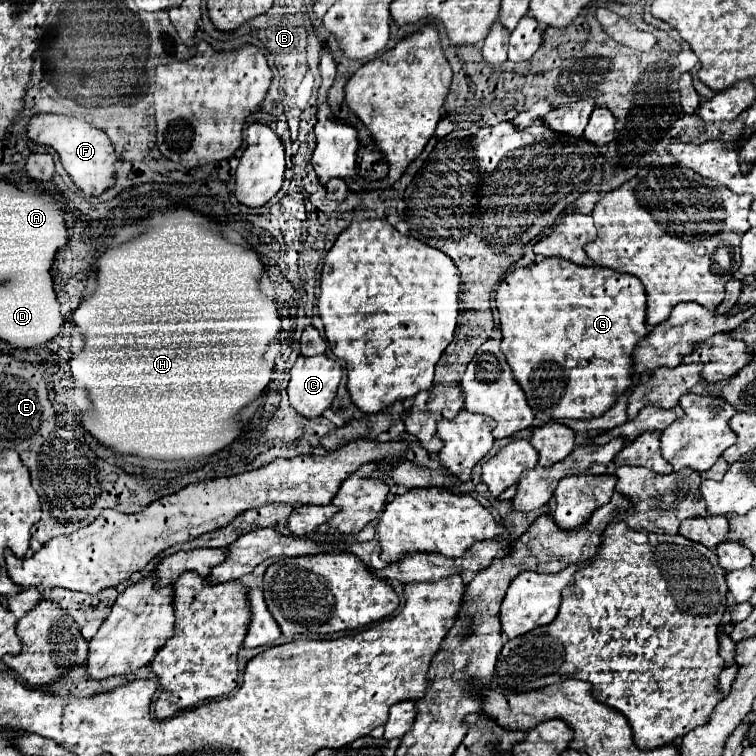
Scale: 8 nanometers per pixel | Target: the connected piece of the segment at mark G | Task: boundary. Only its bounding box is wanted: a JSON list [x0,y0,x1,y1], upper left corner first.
[495,257,649,419]

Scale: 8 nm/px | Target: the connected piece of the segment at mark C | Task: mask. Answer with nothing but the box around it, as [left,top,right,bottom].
[287,355,343,419]

